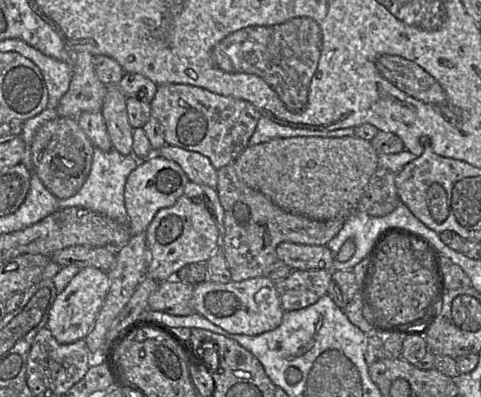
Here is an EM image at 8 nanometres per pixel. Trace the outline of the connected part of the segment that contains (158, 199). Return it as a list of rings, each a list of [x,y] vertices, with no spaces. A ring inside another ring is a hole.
[[[152,154],[140,161],[139,166],[127,178],[124,199],[128,214],[128,225],[133,236],[146,231],[157,212],[172,207],[183,195],[189,178],[174,161]]]

